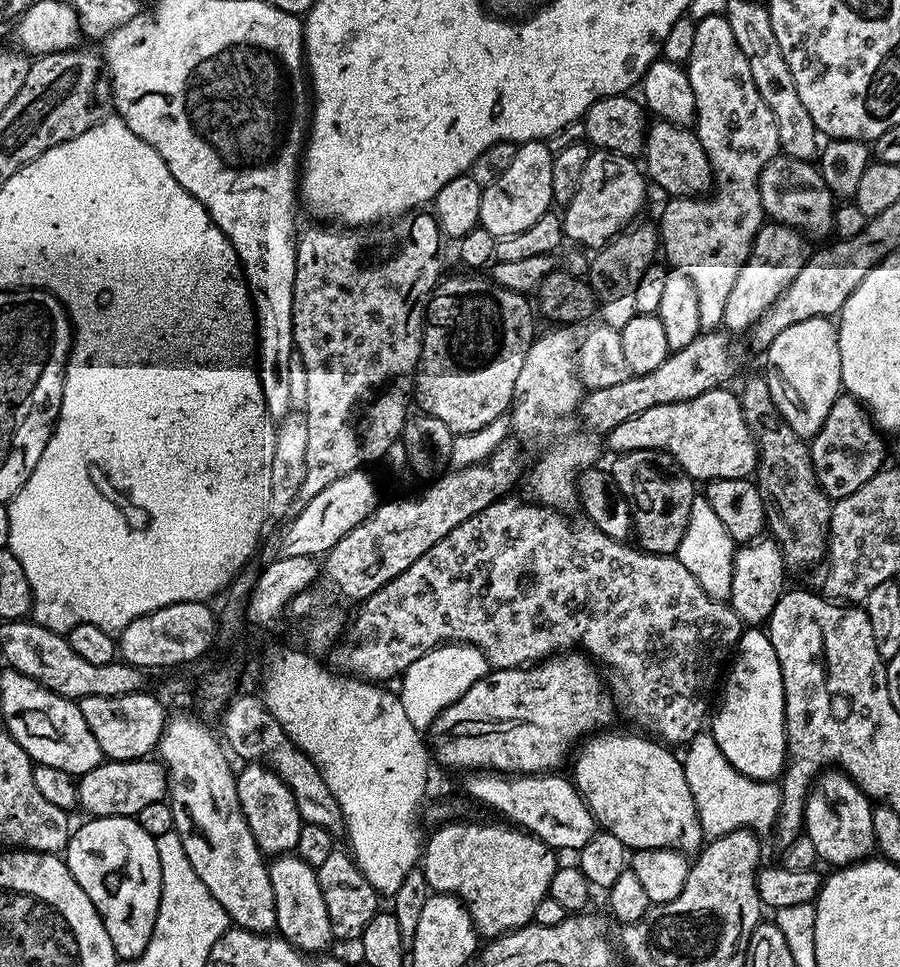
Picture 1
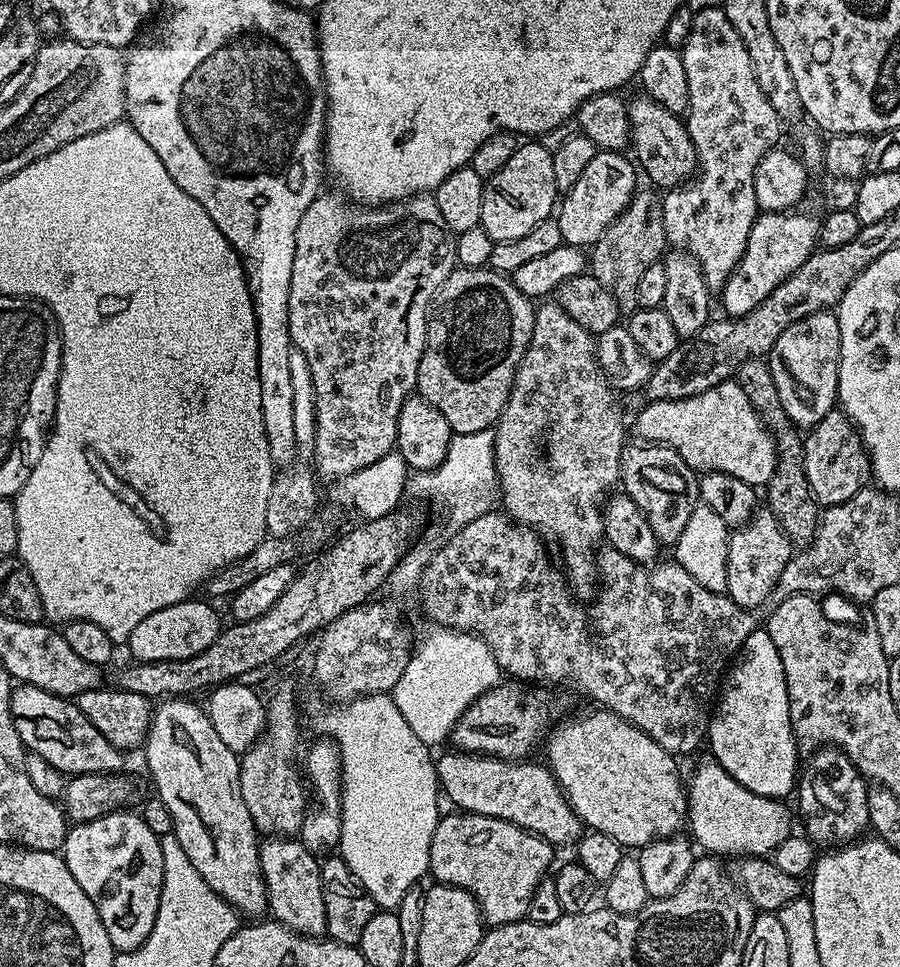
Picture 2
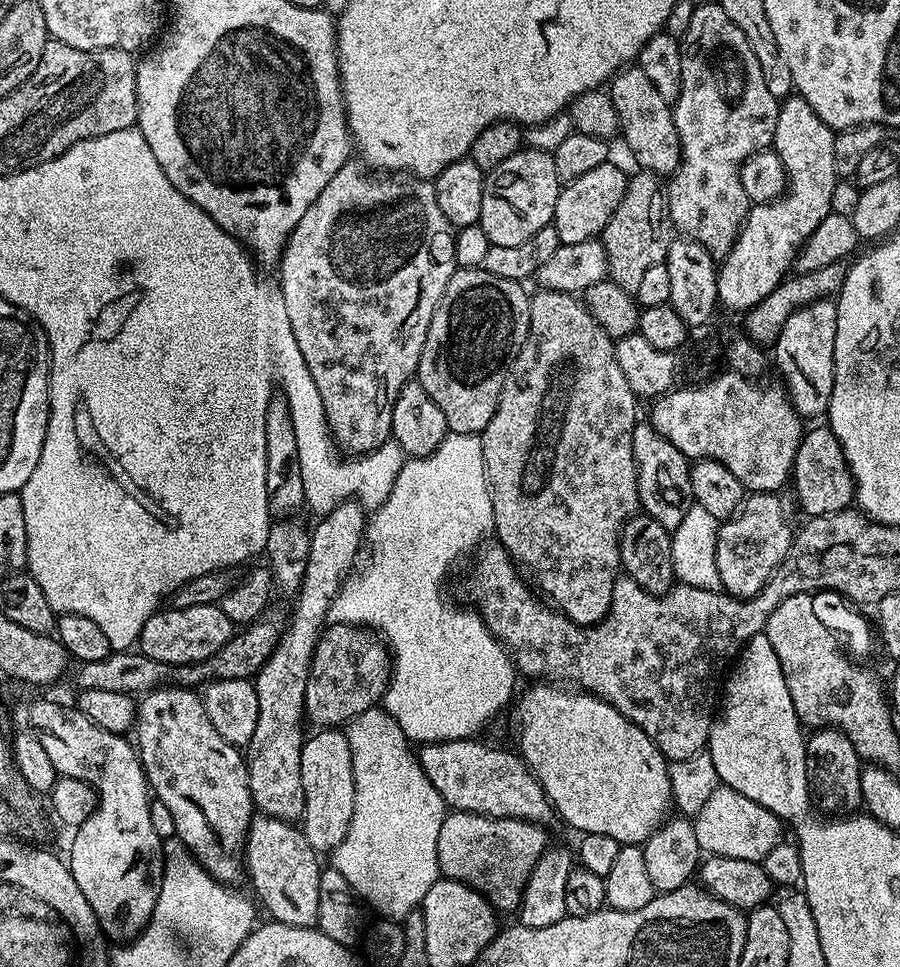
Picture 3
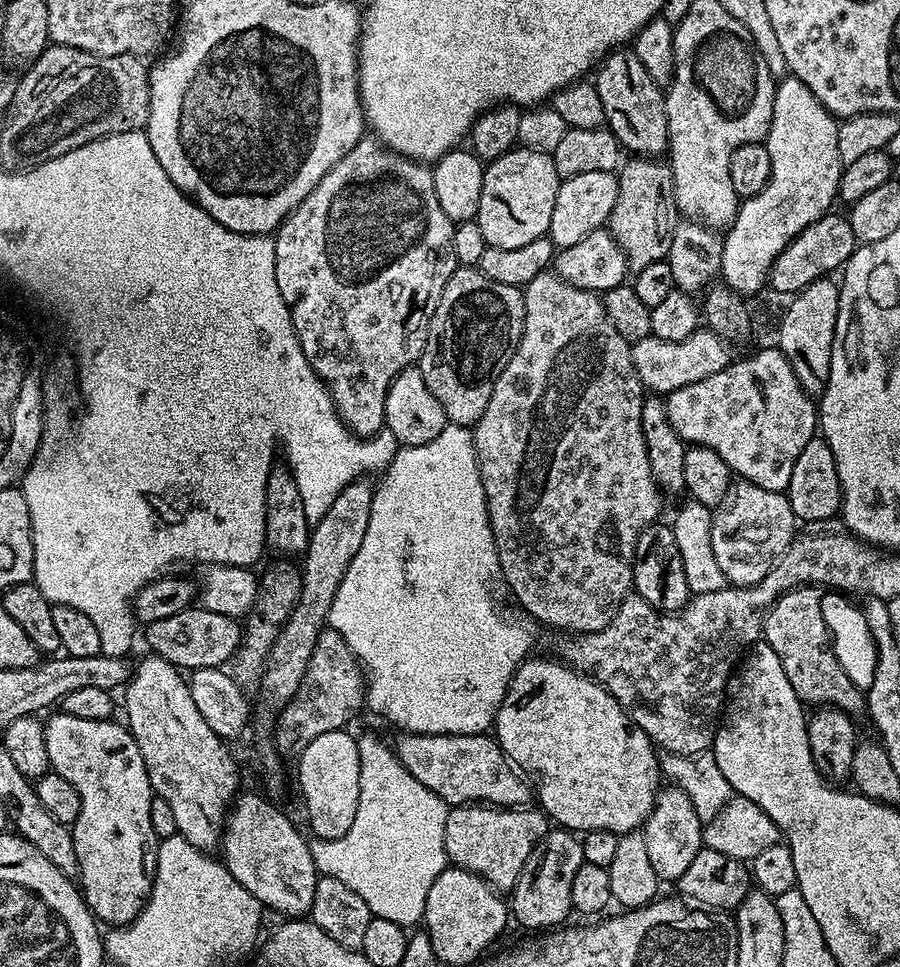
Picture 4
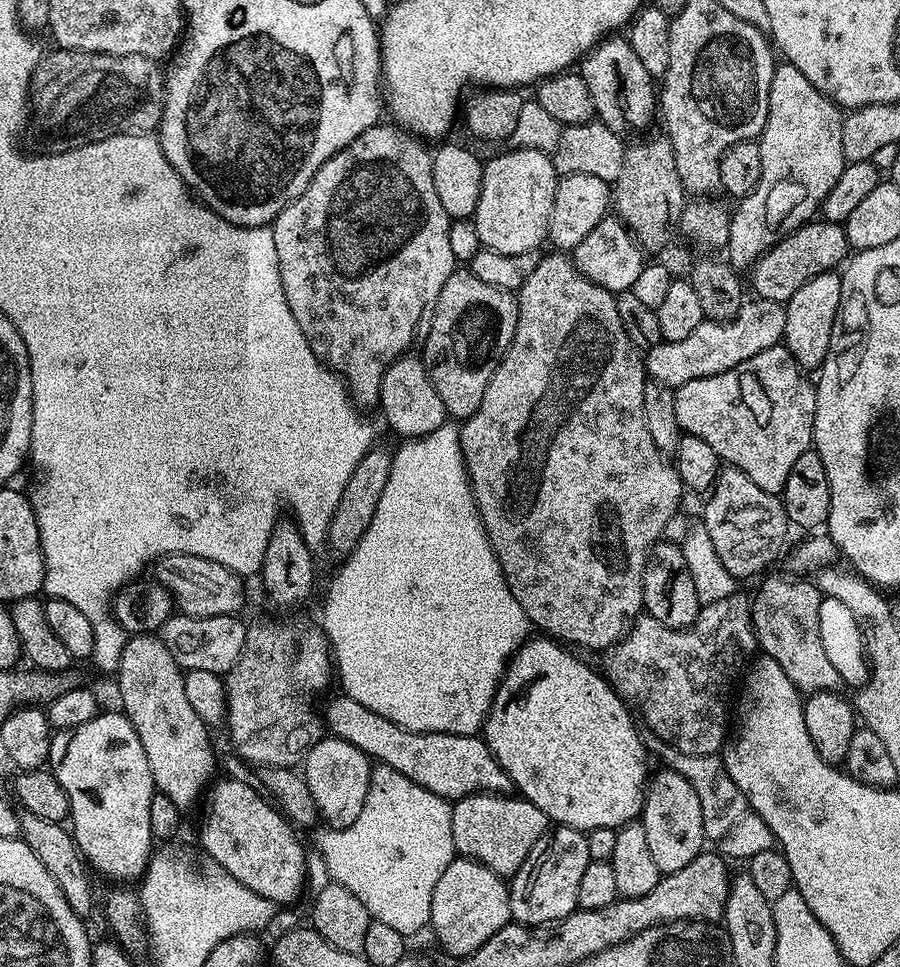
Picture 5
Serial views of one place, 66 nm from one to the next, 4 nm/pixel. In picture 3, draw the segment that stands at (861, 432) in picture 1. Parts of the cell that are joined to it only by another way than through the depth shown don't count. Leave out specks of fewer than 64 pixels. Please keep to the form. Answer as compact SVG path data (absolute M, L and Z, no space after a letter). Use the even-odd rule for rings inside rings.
M809 427L805 431L794 458L790 484L796 487L796 500L805 512L803 515L808 518L843 512L853 503L856 484L852 481L848 463L842 454L842 446L838 438L834 438L831 428Z

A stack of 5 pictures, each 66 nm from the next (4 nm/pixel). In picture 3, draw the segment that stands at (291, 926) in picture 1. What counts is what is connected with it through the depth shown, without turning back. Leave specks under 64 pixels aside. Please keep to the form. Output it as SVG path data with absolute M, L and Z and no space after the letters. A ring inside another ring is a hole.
M263 814L253 815L252 821L248 823L248 837L244 843L244 866L246 869L247 883L252 883L252 888L256 891L255 899L269 912L271 919L277 924L289 924L290 926L298 926L299 928L311 928L316 924L318 918L318 882L320 881L320 874L322 871L322 863L320 864L321 857L310 846L310 842L306 842L303 831L295 823L287 820L279 820L273 816L266 816Z

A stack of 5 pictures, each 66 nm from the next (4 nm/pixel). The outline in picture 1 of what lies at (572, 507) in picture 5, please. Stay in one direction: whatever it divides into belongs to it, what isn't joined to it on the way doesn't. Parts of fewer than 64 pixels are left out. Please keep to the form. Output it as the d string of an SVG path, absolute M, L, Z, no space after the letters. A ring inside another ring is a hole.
M552 326L549 332L541 331L533 340L530 350L526 354L526 362L522 362L522 374L518 374L516 395L510 409L510 428L515 439L521 445L533 448L536 451L536 465L531 465L526 476L528 488L532 491L531 499L535 503L546 507L555 508L565 514L571 513L571 508L578 504L578 485L581 473L587 471L597 463L600 456L600 444L595 435L587 430L576 432L578 425L577 412L581 400L586 395L584 383L576 373L576 353L578 351L578 336L568 326Z

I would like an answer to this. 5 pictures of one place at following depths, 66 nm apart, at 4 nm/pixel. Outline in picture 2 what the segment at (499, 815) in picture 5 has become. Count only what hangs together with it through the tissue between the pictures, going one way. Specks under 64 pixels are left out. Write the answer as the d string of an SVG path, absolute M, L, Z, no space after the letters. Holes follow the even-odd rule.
M457 811L452 815L456 816L441 815L434 838L430 838L431 879L470 893L478 902L485 925L512 924L525 919L529 902L553 867L553 845L505 820L473 812Z

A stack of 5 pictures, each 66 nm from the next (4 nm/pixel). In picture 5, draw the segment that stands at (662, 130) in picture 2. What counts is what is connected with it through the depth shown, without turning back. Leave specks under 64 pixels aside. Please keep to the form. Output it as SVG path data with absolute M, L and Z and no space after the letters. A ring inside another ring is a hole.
M613 35L597 44L579 61L578 71L590 90L590 98L594 98L599 123L614 130L614 134L625 135L624 120L636 132L642 131L651 122L652 116L654 120L658 112L657 85L623 35Z

